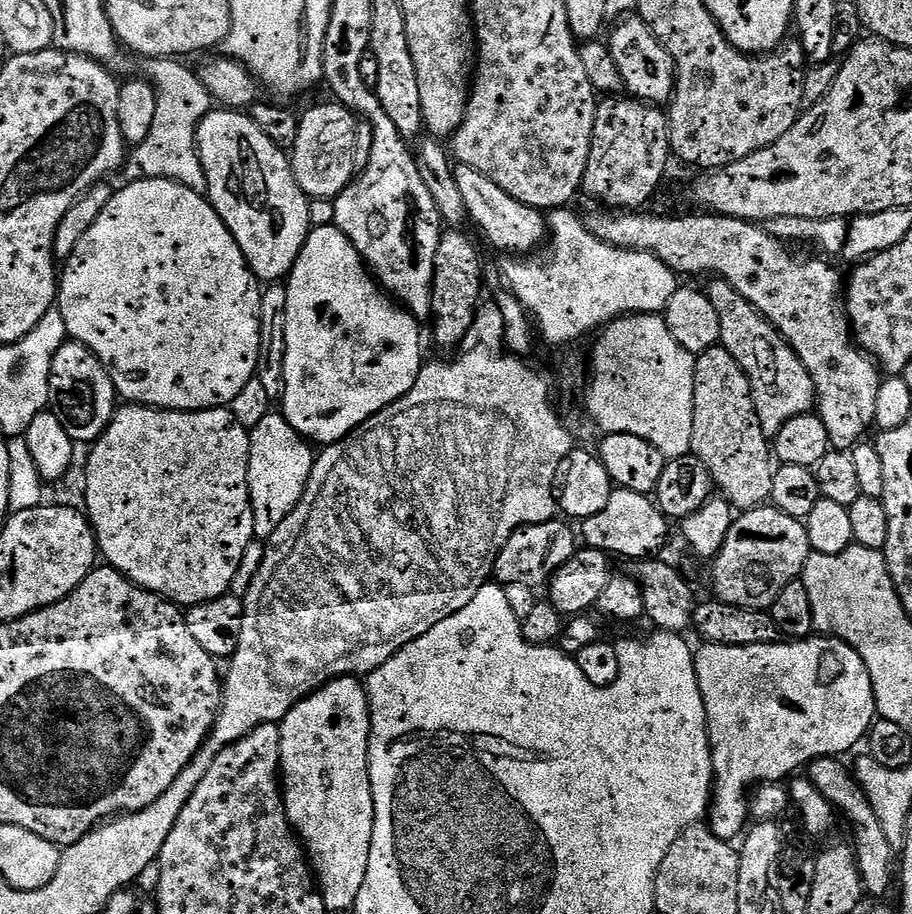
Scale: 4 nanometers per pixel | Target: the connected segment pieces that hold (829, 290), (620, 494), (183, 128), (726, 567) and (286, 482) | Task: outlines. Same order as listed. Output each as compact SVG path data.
M831 263L825 268L711 268L709 271L704 268L684 268L679 275L684 278L719 278L727 282L730 286L734 286L734 290L738 290L738 294L742 294L742 298L746 298L746 302L750 302L750 306L754 306L760 311L764 317L784 336L784 341L796 351L798 358L806 370L810 374L810 378L816 387L816 399L818 401L818 415L820 420L826 426L826 434L828 435L828 443L835 451L852 452L857 444L865 439L864 436L871 429L873 430L876 423L875 411L877 409L878 392L882 383L882 372L875 360L864 351L863 348L854 343L852 334L852 325L848 323L848 314L846 311L846 296L842 291L842 276L840 280L840 272Z
M613 487L610 502L588 520L583 521L582 540L587 547L608 553L609 557L625 556L628 562L656 558L661 555L668 540L670 521L656 507L652 496L634 494L634 490Z
M147 57L141 61L141 72L156 90L156 102L153 125L150 128L146 140L131 151L122 169L123 179L127 183L140 180L172 180L185 185L188 189L194 190L200 195L207 195L208 183L206 182L205 168L201 164L201 158L197 154L196 130L201 121L205 119L213 109L214 101L212 96L201 84L199 75L184 66L183 61L173 57Z
M761 506L741 511L733 519L729 528L728 537L715 559L712 566L712 588L715 599L739 608L754 608L757 610L771 609L772 604L795 580L804 575L804 567L809 556L813 553L808 537L808 526L803 519L796 519L790 514L773 506Z
M279 411L264 416L250 428L250 458L248 459L248 489L254 514L254 537L267 542L286 522L308 489L314 452L309 441L297 434L294 426Z

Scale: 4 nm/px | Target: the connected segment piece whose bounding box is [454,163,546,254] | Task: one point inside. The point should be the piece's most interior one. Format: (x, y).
(512, 227)

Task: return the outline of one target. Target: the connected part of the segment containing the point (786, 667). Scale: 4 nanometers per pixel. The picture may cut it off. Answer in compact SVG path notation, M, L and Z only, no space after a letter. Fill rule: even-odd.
M823 634L792 638L784 643L788 644L722 646L705 643L700 646L704 648L697 647L694 652L696 677L708 719L708 747L712 749L714 795L710 801L710 827L719 840L735 841L735 836L745 831L750 820L748 787L751 784L784 782L780 780L820 757L843 757L843 752L850 751L869 735L878 719L870 674L850 645Z

